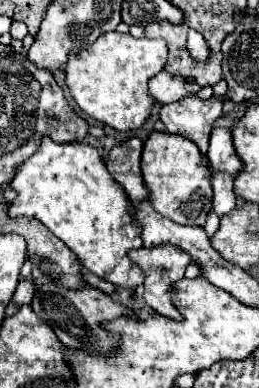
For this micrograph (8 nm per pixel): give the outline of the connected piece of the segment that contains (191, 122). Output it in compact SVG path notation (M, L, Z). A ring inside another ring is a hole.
M191 94L179 102L161 106L159 118L165 124L169 134L179 134L195 142L201 154L207 154L209 134L213 130L213 122L221 116L223 98L199 100L197 94Z

